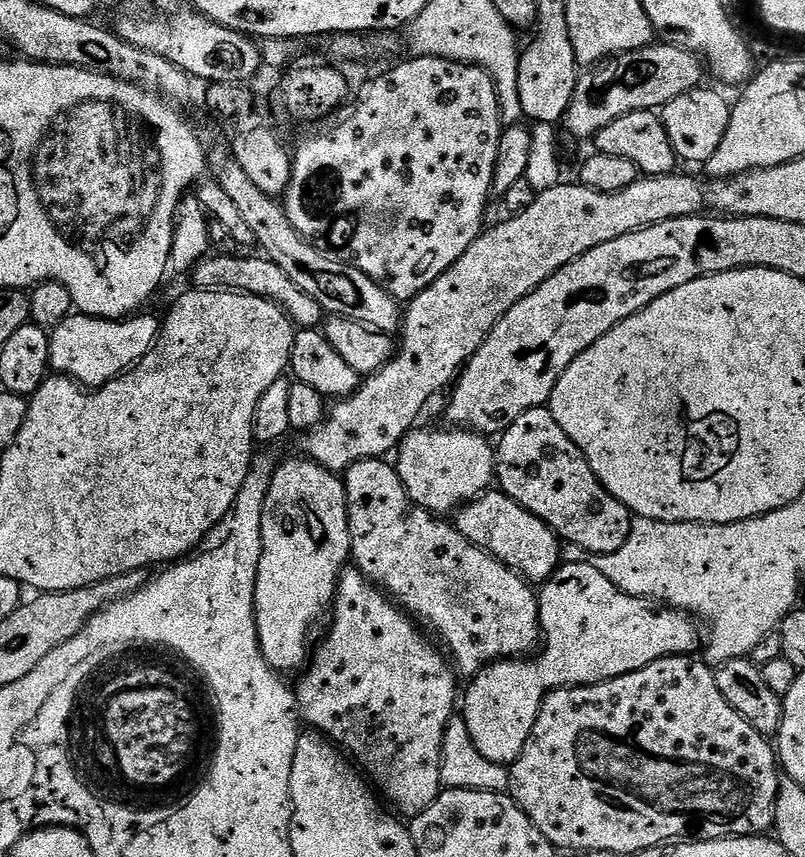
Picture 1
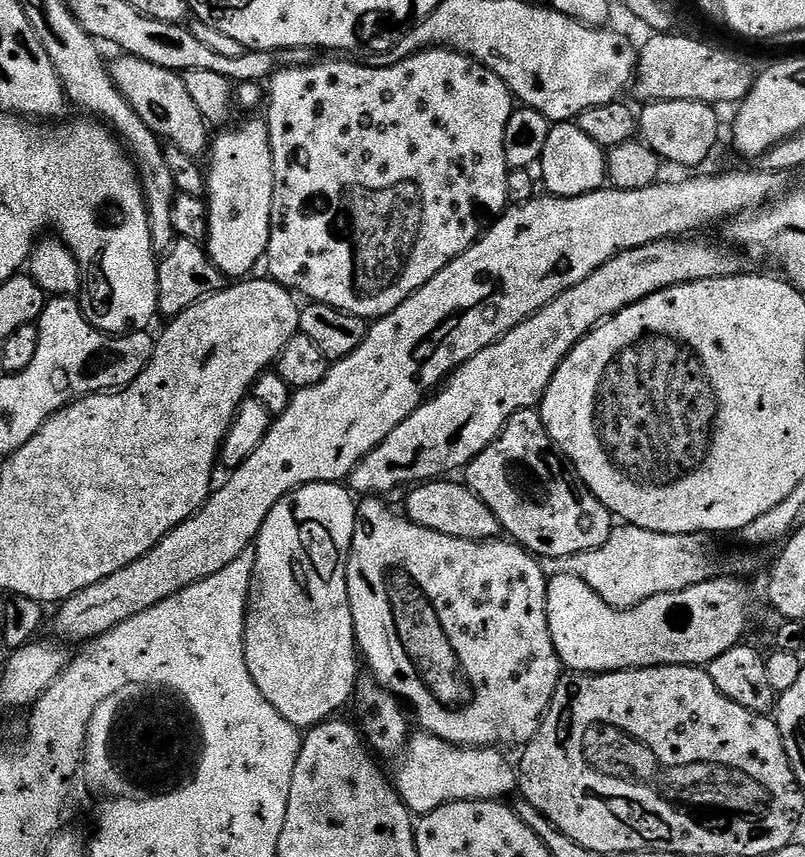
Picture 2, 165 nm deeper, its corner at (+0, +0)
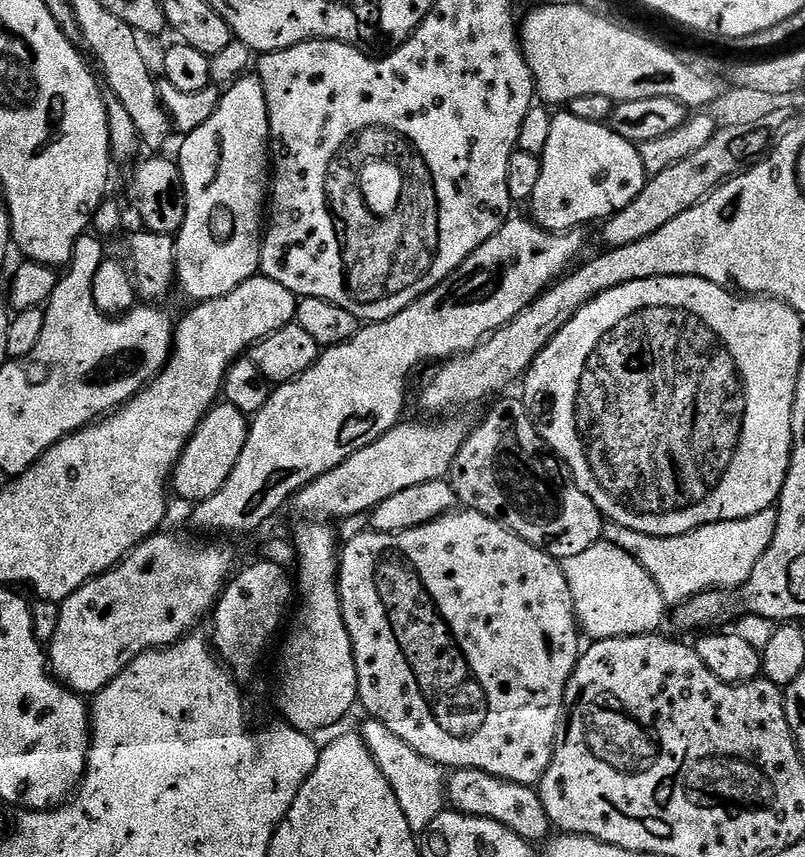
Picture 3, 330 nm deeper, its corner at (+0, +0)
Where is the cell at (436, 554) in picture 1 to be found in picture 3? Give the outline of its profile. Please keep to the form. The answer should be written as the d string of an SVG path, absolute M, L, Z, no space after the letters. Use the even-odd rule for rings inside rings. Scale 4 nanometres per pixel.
M457 510L440 516L426 526L418 526L405 532L360 532L348 545L343 545L338 556L338 583L340 605L350 634L352 653L358 674L359 707L368 711L371 719L382 722L386 730L398 734L410 750L418 750L422 758L439 764L445 770L473 768L486 770L503 780L519 784L539 785L546 774L556 749L556 737L560 735L564 718L566 686L580 661L582 633L578 627L574 602L570 598L570 586L566 586L566 574L562 574L560 561L550 554L530 546L518 534L502 527L498 521L486 518L480 512Z

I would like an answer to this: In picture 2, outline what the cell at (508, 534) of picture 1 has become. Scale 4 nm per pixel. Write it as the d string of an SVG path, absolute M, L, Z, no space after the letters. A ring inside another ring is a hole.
M441 478L417 484L407 493L403 511L412 524L422 526L426 530L434 530L438 534L446 534L450 538L463 540L494 540L501 535L502 529L498 518L478 498L478 494L468 487L467 483L455 484L455 479Z

